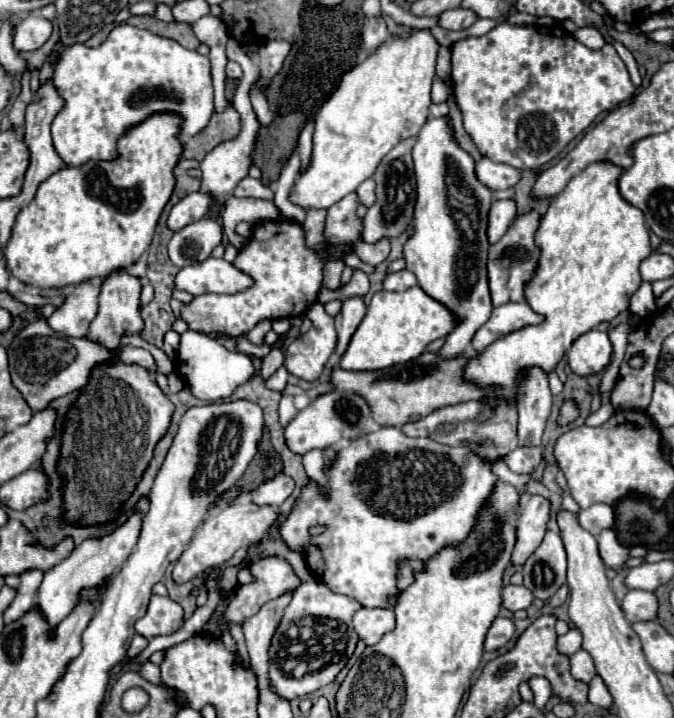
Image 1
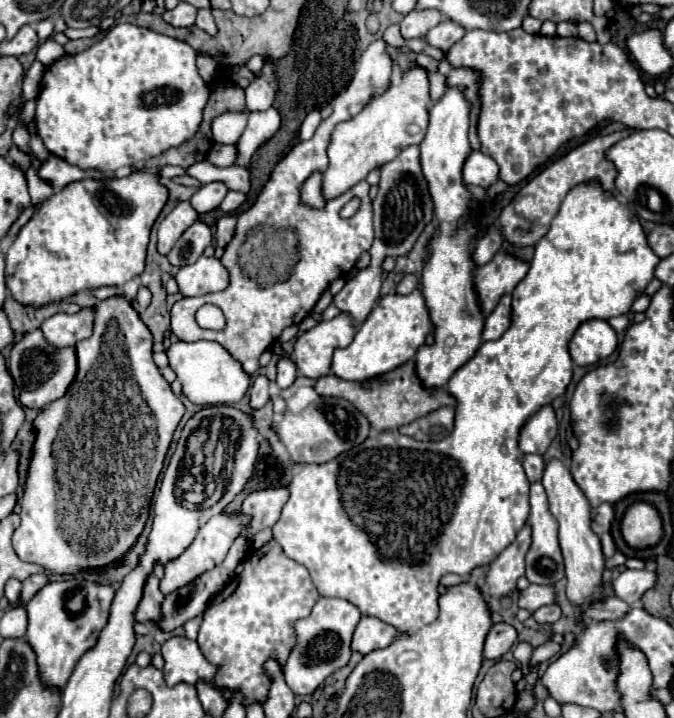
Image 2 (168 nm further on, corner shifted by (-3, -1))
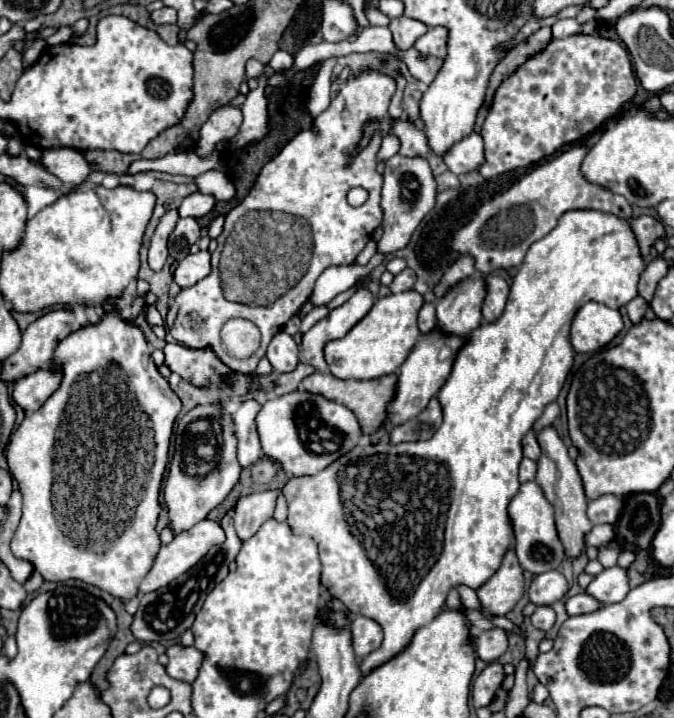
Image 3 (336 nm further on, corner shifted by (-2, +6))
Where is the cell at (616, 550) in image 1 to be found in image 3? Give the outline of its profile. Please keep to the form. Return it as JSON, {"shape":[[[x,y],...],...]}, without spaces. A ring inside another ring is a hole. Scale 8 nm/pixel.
{"shape":[[[595,525],[595,527],[587,533],[585,543],[587,543],[587,545],[601,547],[601,545],[607,545],[613,537],[615,537],[615,533],[613,533],[613,527],[611,527],[611,525]]]}

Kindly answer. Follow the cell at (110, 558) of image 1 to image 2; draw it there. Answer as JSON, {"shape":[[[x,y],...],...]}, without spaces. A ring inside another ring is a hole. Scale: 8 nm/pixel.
{"shape":[[[60,580],[48,582],[28,604],[26,640],[36,652],[36,666],[40,682],[48,688],[62,688],[84,652],[92,650],[98,634],[108,624],[108,612],[114,598],[112,586],[102,586],[88,580]]]}

